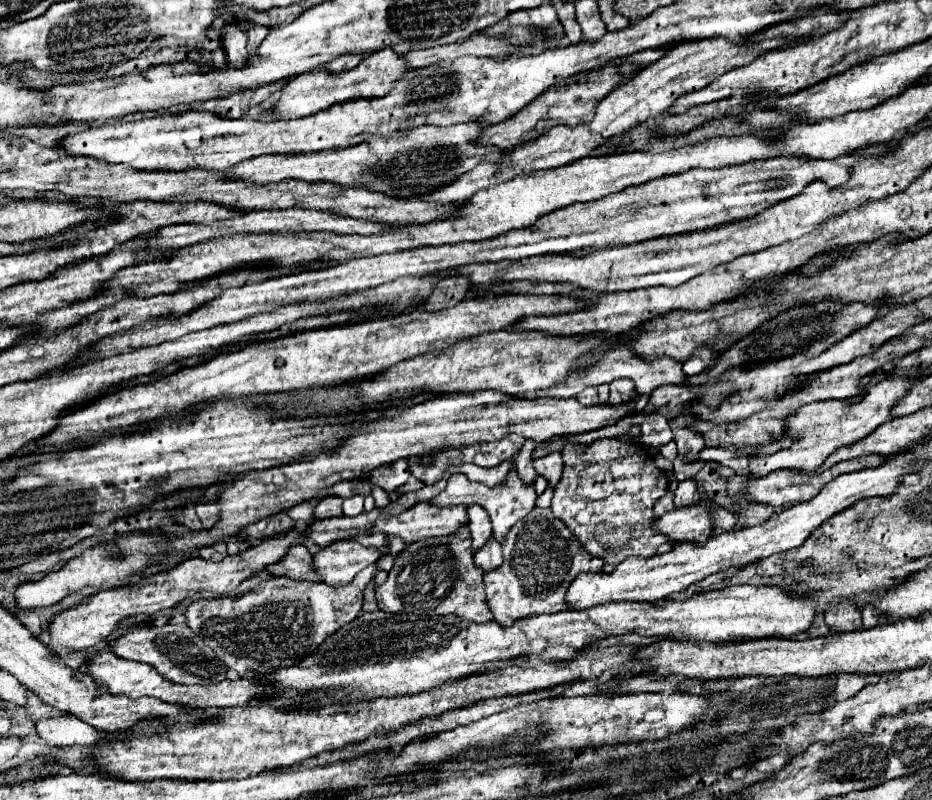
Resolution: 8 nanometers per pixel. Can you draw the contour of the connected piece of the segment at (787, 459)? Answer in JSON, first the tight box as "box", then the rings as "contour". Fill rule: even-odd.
{"box":[750,378,914,476],"contour":[[[884,378],[878,384],[868,388],[868,396],[860,404],[846,404],[844,400],[824,400],[824,402],[812,402],[798,406],[796,412],[786,416],[784,424],[784,436],[792,436],[794,442],[790,448],[782,448],[770,456],[758,456],[756,448],[750,448],[750,476],[766,476],[768,472],[790,468],[790,470],[816,470],[822,466],[822,462],[840,446],[852,444],[856,440],[862,440],[870,432],[874,432],[880,424],[890,420],[890,410],[896,400],[900,400],[908,388],[914,384],[908,384],[908,380],[892,380]]]}

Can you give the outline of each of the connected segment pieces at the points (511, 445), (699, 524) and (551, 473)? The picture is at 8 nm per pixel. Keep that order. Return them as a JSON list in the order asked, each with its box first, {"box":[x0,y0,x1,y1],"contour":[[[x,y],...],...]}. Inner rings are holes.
[{"box":[462,434,526,468],"contour":[[[510,434],[496,442],[482,442],[482,444],[474,444],[474,446],[466,446],[462,462],[464,464],[472,462],[482,468],[494,468],[496,464],[514,458],[524,442],[526,442],[524,436]]]},{"box":[654,504,714,544],"contour":[[[692,504],[664,514],[654,522],[654,530],[670,536],[674,542],[704,544],[714,530],[712,512],[708,506]]]},{"box":[534,454,562,486],"contour":[[[548,454],[546,458],[534,460],[534,468],[536,472],[548,480],[548,486],[556,486],[562,478],[562,456],[560,454]]]}]

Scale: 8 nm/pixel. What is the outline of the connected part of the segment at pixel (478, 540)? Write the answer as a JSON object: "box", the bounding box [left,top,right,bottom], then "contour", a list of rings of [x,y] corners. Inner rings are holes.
{"box":[468,504,492,552],"contour":[[[472,504],[468,506],[468,516],[470,516],[470,534],[472,534],[472,552],[478,552],[488,538],[492,536],[492,524],[488,520],[488,514],[484,512],[484,508]]]}

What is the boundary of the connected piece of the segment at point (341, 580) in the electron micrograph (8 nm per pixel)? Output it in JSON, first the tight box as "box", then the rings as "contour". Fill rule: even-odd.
{"box":[306,540,382,588],"contour":[[[308,540],[306,548],[314,554],[316,572],[320,572],[324,582],[334,588],[352,582],[360,570],[378,562],[382,556],[378,548],[364,548],[356,540],[340,540],[338,544],[330,544],[326,548],[318,548],[312,540]]]}

